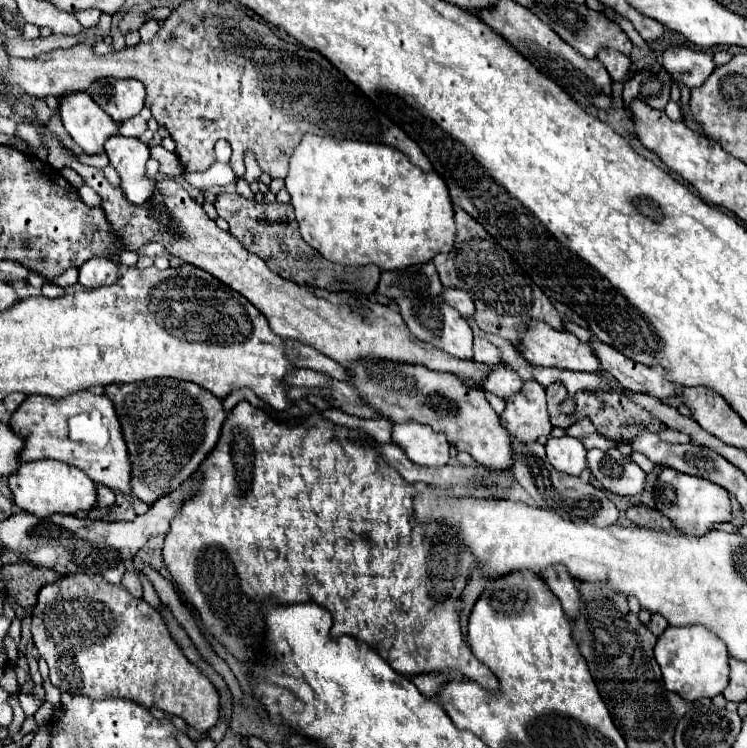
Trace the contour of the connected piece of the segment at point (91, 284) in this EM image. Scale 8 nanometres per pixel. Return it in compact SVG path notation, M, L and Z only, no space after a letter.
M91 258L79 268L79 284L93 290L109 286L117 280L119 266L109 258Z

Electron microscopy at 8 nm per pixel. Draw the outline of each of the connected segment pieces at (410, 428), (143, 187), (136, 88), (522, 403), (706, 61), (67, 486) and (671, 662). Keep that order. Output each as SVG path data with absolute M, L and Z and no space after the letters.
M407 422L393 424L393 442L419 466L445 466L449 462L449 442L429 426Z
M113 134L105 140L105 152L109 156L111 166L121 176L121 188L125 196L133 204L143 204L151 198L155 180L145 178L145 164L149 160L149 146L139 138L127 138L121 134Z
M111 76L95 80L87 92L117 124L137 116L145 100L145 88L139 80L119 80Z
M537 380L523 382L521 392L507 402L501 414L501 424L521 442L533 442L539 436L549 436L553 426L547 414L545 388Z
M687 46L667 48L663 52L661 64L667 68L667 72L677 82L685 84L687 88L701 86L715 68L713 52L693 50L693 48L687 48Z
M37 460L23 462L15 476L9 476L9 488L13 492L13 500L21 510L35 514L37 518L45 518L51 514L75 514L77 510L89 512L97 502L97 490L93 480L75 466L57 460Z
M667 626L655 644L655 660L661 666L665 688L677 692L685 700L713 698L721 694L729 682L729 652L727 646L713 636L705 626Z

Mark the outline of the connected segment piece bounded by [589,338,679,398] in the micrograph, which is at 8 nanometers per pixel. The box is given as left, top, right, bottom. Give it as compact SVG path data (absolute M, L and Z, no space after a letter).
M591 338L589 344L593 344L593 352L597 352L597 358L601 360L601 368L611 372L621 386L633 392L647 392L655 398L675 396L675 388L679 384L669 382L661 368L647 368L643 364L635 364L633 360L611 348L609 344L601 344L601 340L597 338Z

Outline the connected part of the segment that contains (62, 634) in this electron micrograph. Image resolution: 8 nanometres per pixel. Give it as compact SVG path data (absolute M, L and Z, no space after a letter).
M73 574L47 584L33 608L33 642L39 656L47 660L51 684L69 694L83 694L97 700L123 698L145 708L159 708L181 716L189 726L207 732L219 720L219 694L211 680L191 664L171 638L161 614L141 598L133 598L121 584L109 584L97 574Z

